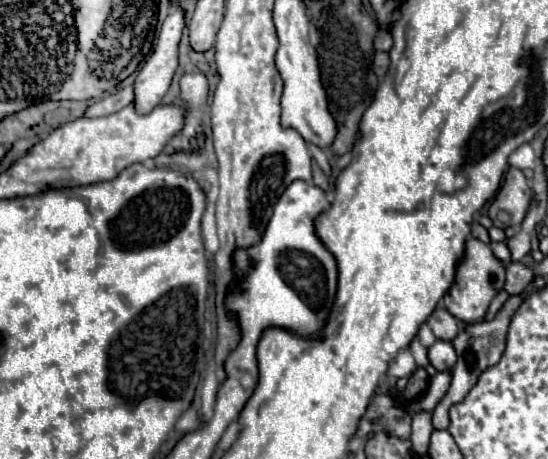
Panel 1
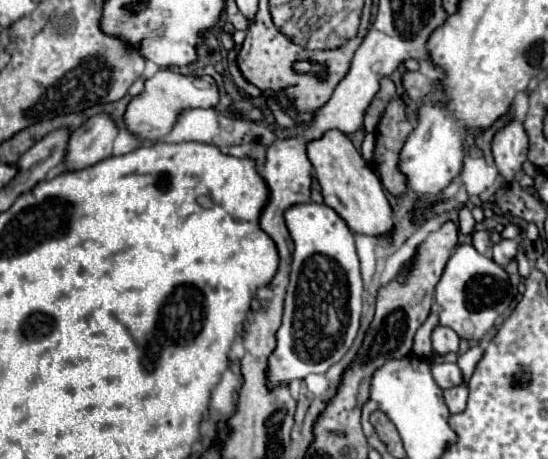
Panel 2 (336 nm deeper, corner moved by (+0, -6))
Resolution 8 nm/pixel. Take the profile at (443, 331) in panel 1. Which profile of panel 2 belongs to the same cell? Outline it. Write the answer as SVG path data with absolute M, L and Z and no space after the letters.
M438 324L432 330L432 348L434 348L434 352L438 352L438 354L458 352L458 344L460 344L460 338L456 336L456 332L452 332L452 328Z

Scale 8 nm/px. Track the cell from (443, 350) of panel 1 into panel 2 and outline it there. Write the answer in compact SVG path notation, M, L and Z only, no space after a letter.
M440 362L432 364L432 376L440 388L452 388L462 382L462 372L456 364L450 362Z

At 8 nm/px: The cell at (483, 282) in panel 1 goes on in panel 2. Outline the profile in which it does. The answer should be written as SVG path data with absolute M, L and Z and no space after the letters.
M472 244L456 246L434 292L440 324L452 328L460 338L474 342L480 342L494 328L494 322L508 310L514 298L506 270L498 266L490 256L480 254Z

